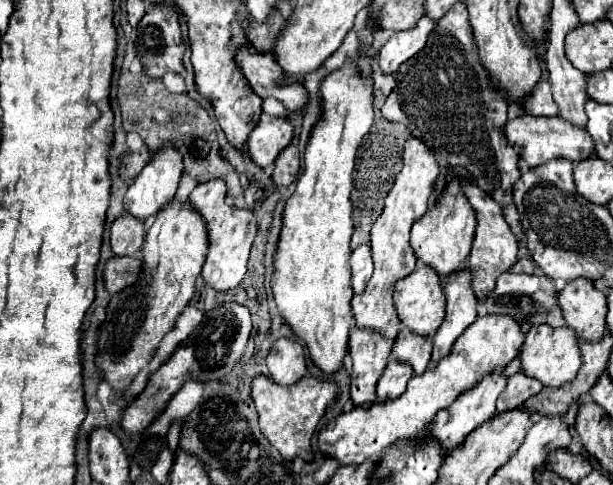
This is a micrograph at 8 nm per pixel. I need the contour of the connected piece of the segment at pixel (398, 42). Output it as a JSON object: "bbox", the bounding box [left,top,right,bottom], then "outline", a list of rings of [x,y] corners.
{"bbox":[380,17,434,75],"outline":[[[422,17],[416,27],[412,29],[406,29],[406,31],[398,31],[394,33],[388,43],[380,49],[380,69],[384,75],[392,75],[398,71],[398,67],[410,59],[412,55],[416,55],[424,45],[426,45],[426,39],[428,39],[428,33],[434,29],[434,23],[432,19],[426,19]]]}

